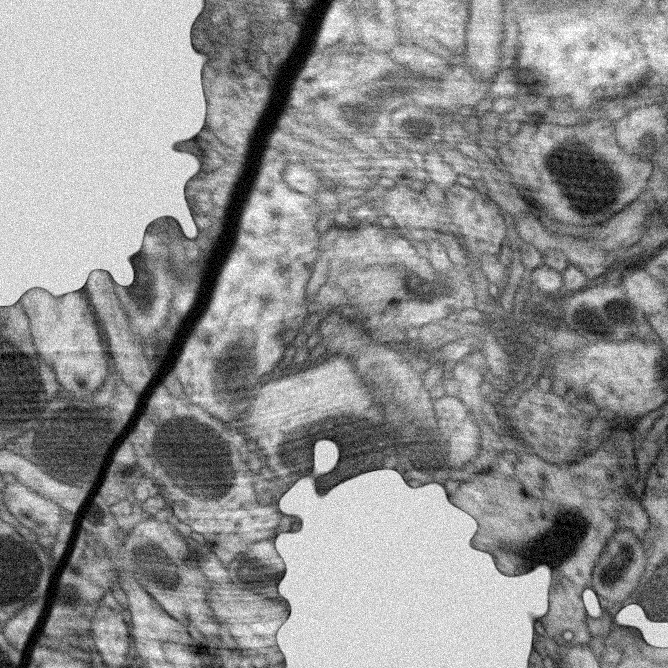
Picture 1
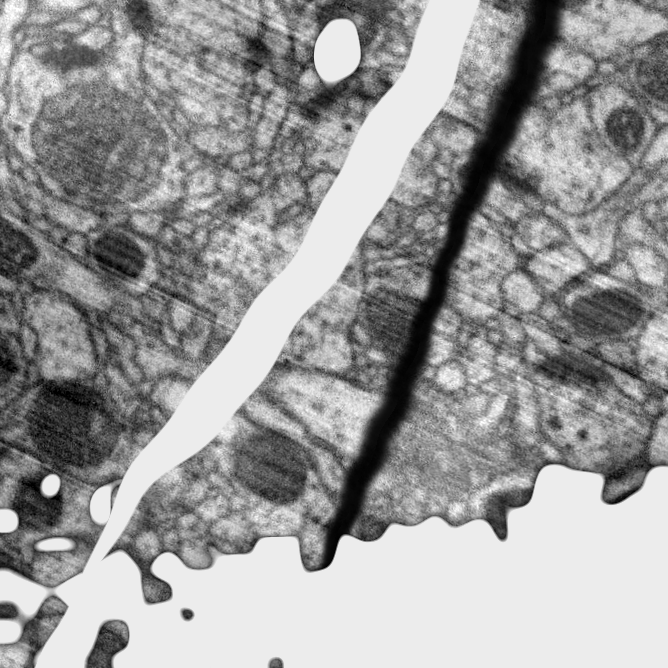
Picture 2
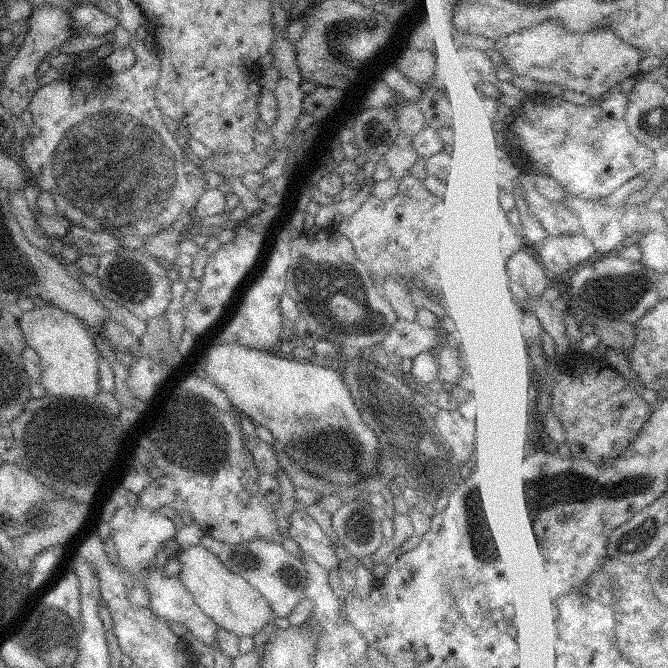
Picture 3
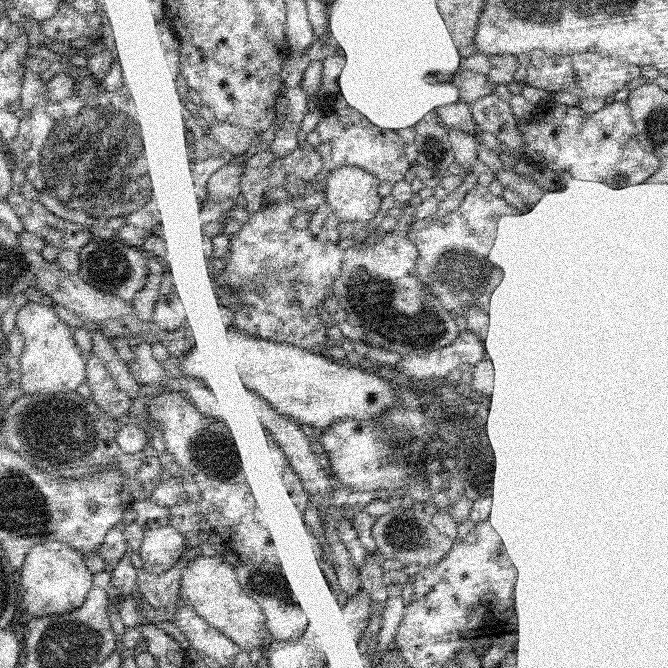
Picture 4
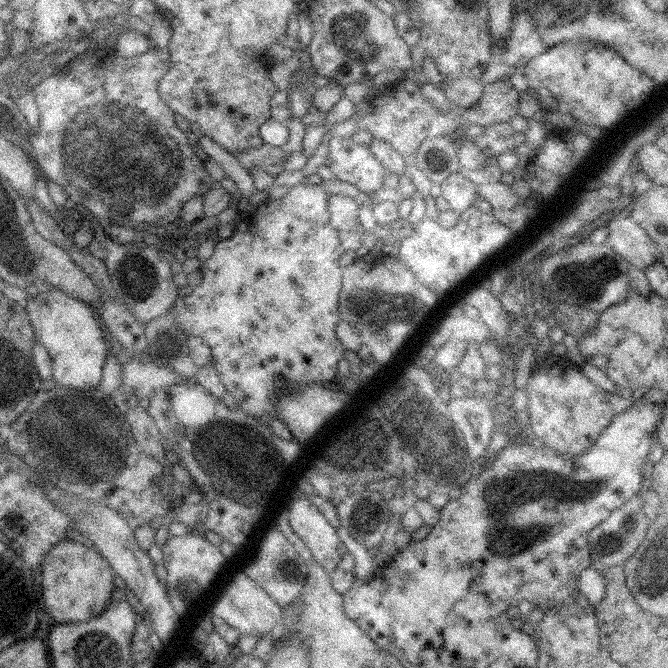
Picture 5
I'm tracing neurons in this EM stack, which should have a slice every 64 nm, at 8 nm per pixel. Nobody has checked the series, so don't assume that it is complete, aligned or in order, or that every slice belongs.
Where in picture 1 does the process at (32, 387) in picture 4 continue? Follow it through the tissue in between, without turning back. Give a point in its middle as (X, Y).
(66, 330)

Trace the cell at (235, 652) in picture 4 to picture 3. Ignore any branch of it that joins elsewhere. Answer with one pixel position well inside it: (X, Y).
(139, 532)

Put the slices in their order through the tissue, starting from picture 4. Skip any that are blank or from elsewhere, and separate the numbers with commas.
4, 2, 3, 5, 1

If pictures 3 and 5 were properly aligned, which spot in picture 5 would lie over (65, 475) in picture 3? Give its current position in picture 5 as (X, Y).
(74, 472)

